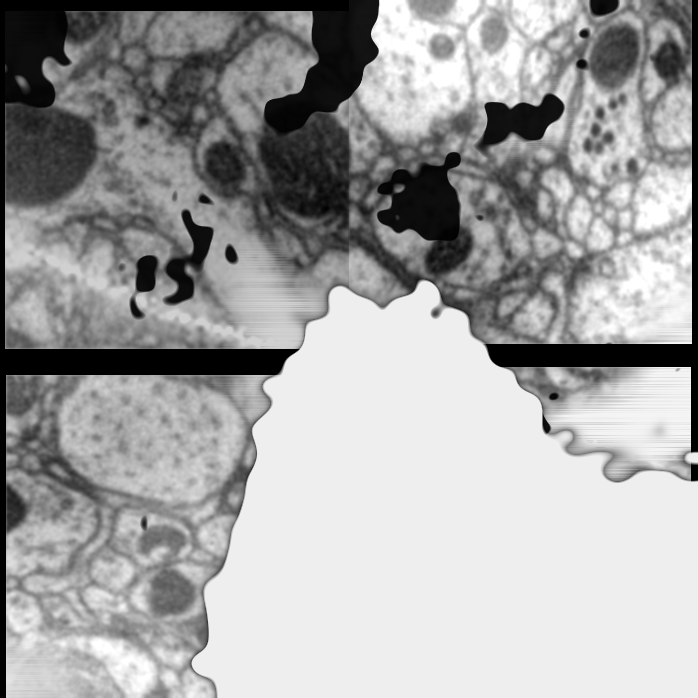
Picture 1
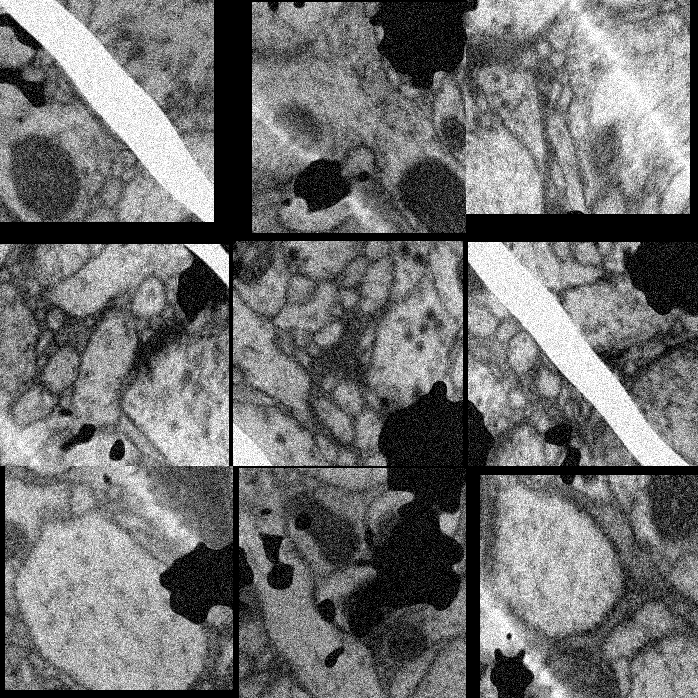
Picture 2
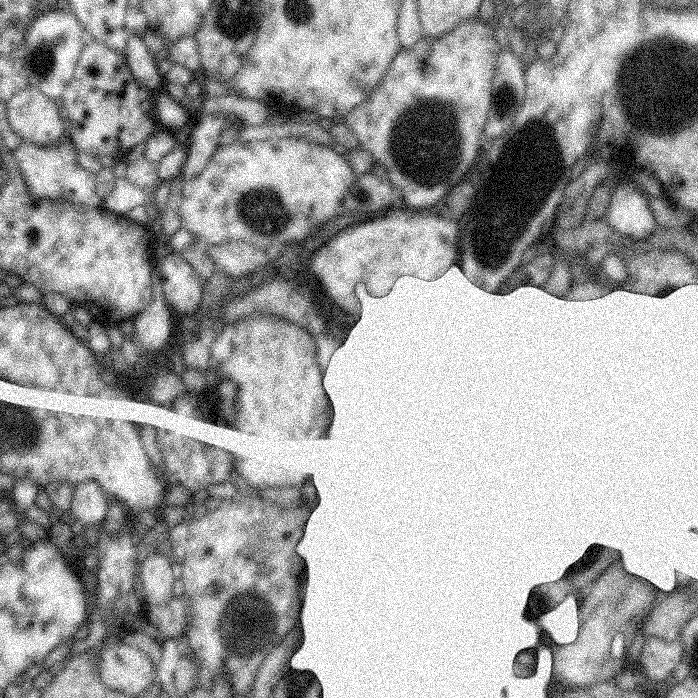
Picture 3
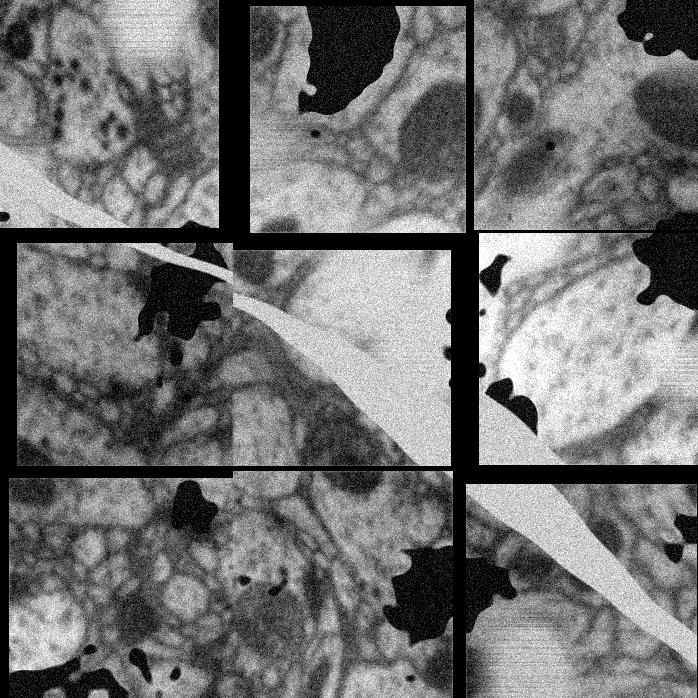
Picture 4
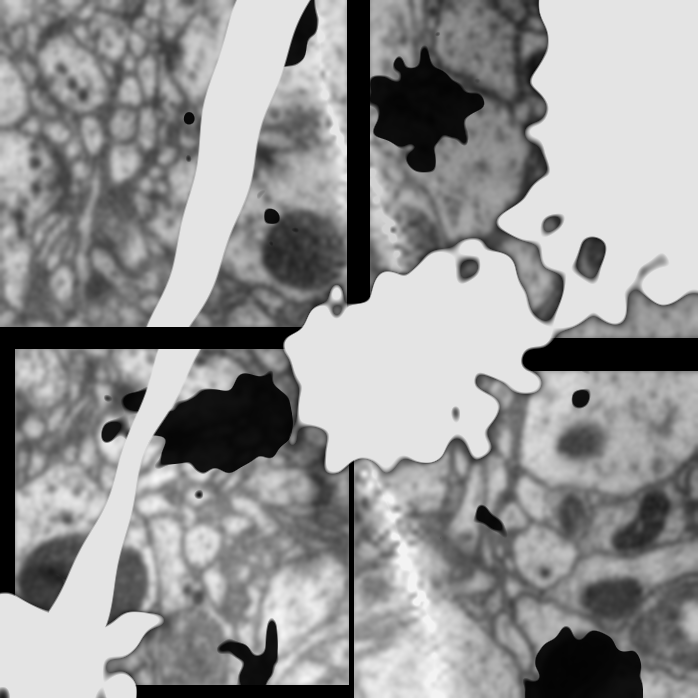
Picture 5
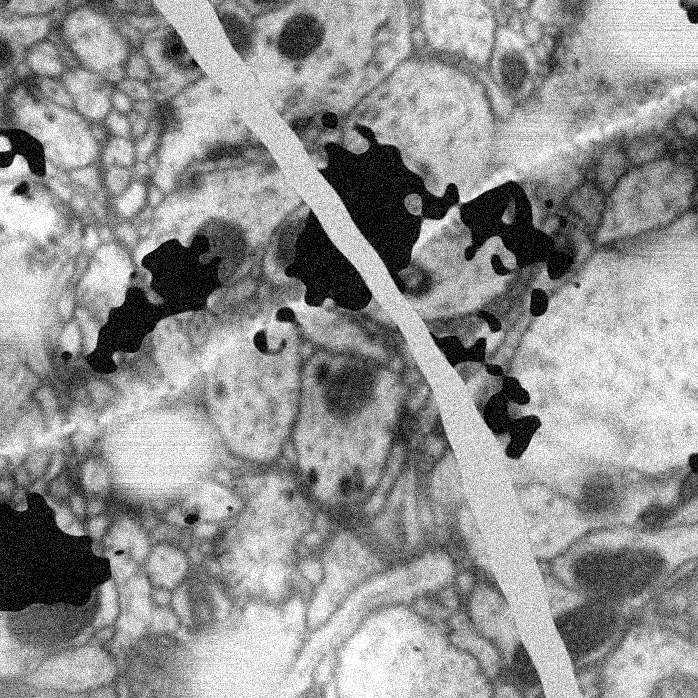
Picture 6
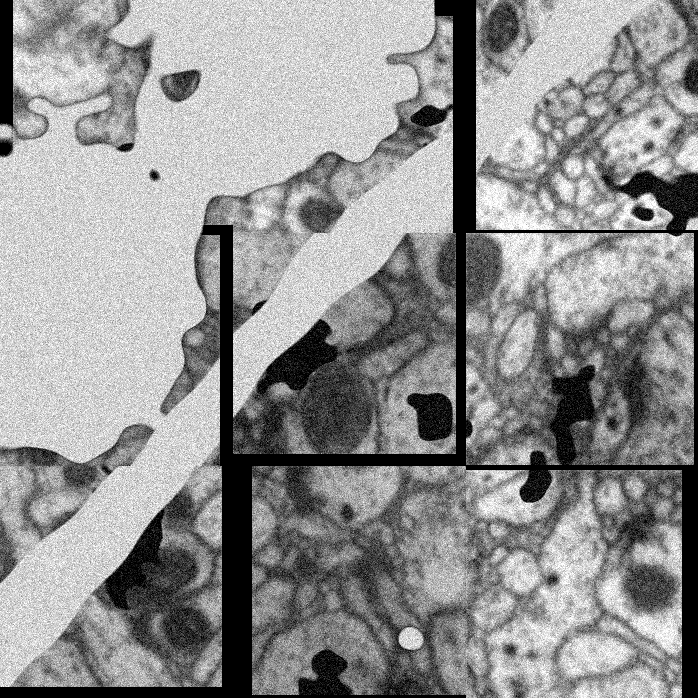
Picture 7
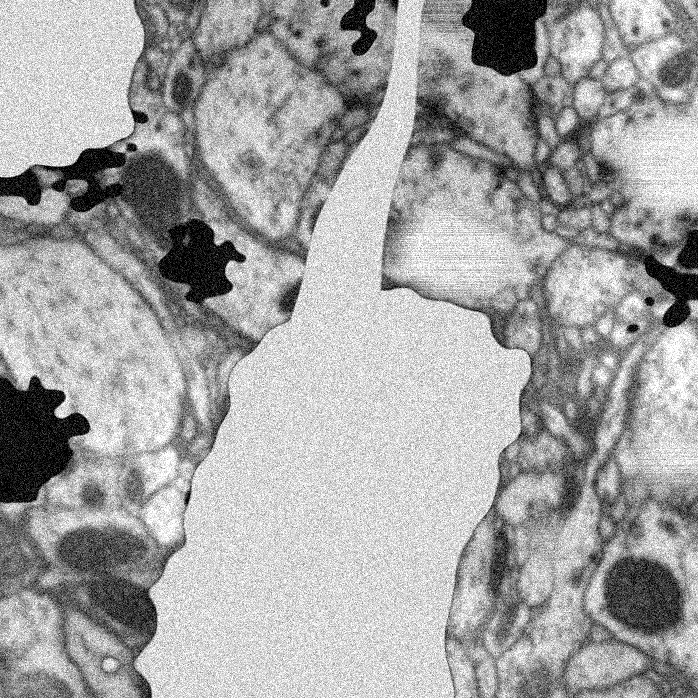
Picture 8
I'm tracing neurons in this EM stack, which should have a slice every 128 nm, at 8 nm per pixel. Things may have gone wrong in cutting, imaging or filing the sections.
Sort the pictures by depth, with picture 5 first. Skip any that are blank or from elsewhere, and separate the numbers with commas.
5, 6, 8, 7, 2, 3, 4, 1

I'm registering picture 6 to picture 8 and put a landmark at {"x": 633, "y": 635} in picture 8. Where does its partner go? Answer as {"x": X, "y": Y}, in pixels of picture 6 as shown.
{"x": 59, "y": 645}

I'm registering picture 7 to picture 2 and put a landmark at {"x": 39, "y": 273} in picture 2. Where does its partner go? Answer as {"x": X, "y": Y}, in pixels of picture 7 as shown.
{"x": 473, "y": 488}

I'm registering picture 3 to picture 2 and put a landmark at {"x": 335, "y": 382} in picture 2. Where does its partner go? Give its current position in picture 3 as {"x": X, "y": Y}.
{"x": 169, "y": 127}

